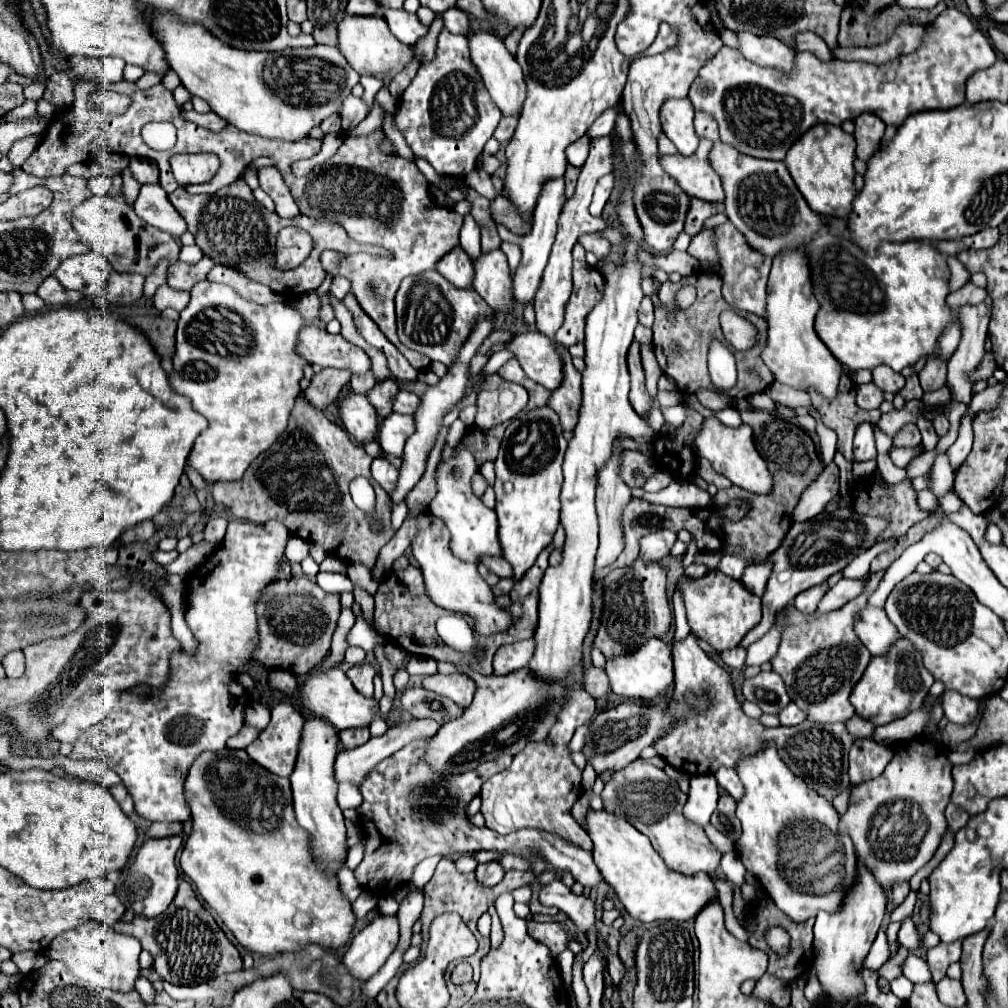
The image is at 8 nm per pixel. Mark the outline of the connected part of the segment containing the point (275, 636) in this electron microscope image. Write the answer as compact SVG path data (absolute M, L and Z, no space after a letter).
M304 576L270 582L256 604L258 644L252 650L252 660L266 668L284 668L296 676L308 674L328 656L338 614L340 596L324 592Z

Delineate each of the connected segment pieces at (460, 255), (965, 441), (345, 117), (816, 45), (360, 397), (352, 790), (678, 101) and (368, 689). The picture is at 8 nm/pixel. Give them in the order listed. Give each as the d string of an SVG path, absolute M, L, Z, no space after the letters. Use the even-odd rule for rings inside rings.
M456 246L454 250L448 252L448 256L444 256L438 264L436 270L454 286L458 288L466 288L472 286L472 260L470 256Z
M964 414L962 416L962 426L960 426L960 434L958 434L958 440L948 448L948 456L950 456L950 462L954 466L954 470L960 468L962 460L968 456L968 450L972 448L972 418L974 414Z
M346 98L342 104L342 128L344 130L352 130L354 126L358 126L368 114L366 104L360 98Z
M804 32L804 34L796 36L796 50L808 50L808 52L816 54L822 62L832 62L834 60L834 54L828 48L828 44L812 32Z
M350 392L344 396L344 400L338 402L340 418L346 426L346 430L360 442L368 442L376 436L378 430L378 414L370 406L368 398L364 394Z
M340 782L338 784L338 804L342 808L358 808L362 804L362 794L358 786L352 786L350 782Z
M670 98L660 108L664 134L676 144L678 152L690 156L696 152L698 136L694 132L694 108L688 98Z
M366 662L362 666L352 666L346 676L350 678L350 682L356 686L356 690L360 694L366 694L366 698L372 698L372 678L374 678L376 670Z

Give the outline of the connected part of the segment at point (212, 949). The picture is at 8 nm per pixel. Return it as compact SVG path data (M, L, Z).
M180 880L178 894L164 914L156 918L134 916L130 924L116 922L114 930L138 938L142 948L152 954L154 970L158 972L158 976L172 984L198 984L226 972L242 970L238 948L226 938L210 912L204 910L186 880Z

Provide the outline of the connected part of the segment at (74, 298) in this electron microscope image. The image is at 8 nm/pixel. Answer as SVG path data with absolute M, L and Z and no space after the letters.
M48 276L36 294L50 306L74 306L84 298L80 292L60 286L60 282L54 276Z

